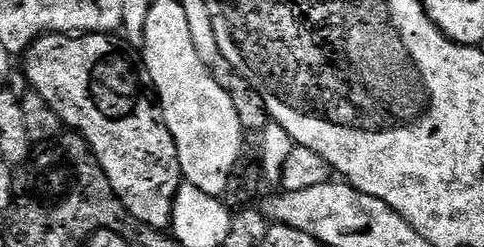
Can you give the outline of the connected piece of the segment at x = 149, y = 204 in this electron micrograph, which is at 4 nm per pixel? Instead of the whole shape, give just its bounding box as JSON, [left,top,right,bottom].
[23,32,183,230]

